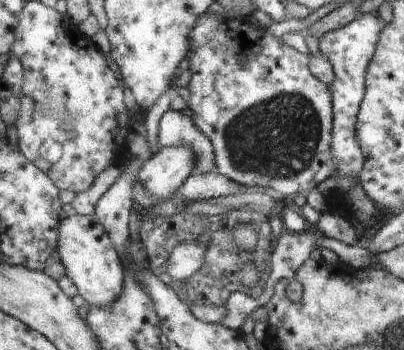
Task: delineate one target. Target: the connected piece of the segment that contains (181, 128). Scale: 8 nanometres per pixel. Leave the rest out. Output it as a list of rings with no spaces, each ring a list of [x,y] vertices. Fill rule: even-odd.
[[[170,110],[159,125],[159,140],[166,147],[186,147],[197,156],[203,173],[216,171],[211,139],[197,127],[194,120],[179,111]]]

